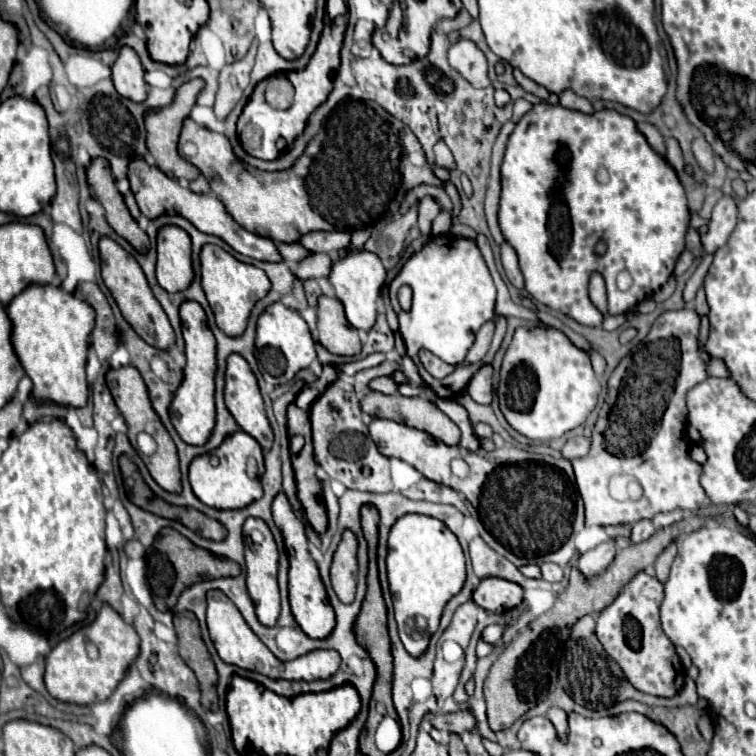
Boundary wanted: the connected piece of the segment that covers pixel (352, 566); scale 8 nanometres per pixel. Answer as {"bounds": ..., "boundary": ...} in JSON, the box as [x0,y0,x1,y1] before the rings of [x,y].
{"bounds":[330,529,358,603],"boundary":[[[346,529],[342,533],[342,541],[340,541],[338,549],[334,551],[334,559],[332,559],[332,567],[330,567],[332,587],[334,587],[334,591],[342,603],[354,601],[356,573],[358,573],[356,549],[358,549],[356,535]]]}

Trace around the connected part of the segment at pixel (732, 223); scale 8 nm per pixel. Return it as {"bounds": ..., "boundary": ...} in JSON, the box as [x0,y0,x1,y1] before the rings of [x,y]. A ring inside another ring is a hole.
{"bounds":[702,195,736,253],"boundary":[[[722,195],[722,199],[716,203],[712,211],[712,219],[708,225],[708,233],[702,235],[702,245],[706,253],[714,253],[720,249],[726,241],[728,235],[736,227],[736,199],[730,195]]]}

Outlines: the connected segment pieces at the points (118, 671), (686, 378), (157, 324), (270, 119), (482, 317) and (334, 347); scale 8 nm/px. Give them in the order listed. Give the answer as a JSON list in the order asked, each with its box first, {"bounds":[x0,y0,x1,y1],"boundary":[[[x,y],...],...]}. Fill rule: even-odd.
[{"bounds":[46,605,140,705],"boundary":[[[102,605],[98,617],[90,627],[76,631],[66,641],[58,643],[46,657],[46,689],[48,693],[64,703],[74,705],[94,705],[98,701],[106,701],[122,677],[126,675],[128,667],[136,661],[140,653],[140,637],[136,629],[128,625],[110,605]],[[88,643],[94,643],[98,649],[98,659],[90,659]]]},{"bounds":[572,307,712,527],"boundary":[[[684,307],[678,311],[666,311],[654,321],[646,339],[632,353],[628,353],[610,375],[608,397],[598,419],[600,429],[592,433],[590,453],[586,457],[572,461],[576,473],[576,485],[586,505],[586,525],[604,525],[604,527],[618,523],[634,525],[636,521],[652,519],[656,513],[662,511],[674,511],[674,509],[698,511],[712,505],[712,501],[700,487],[702,465],[692,461],[692,457],[688,455],[690,439],[684,437],[686,415],[688,415],[686,393],[708,377],[706,367],[710,355],[700,345],[698,333],[700,333],[700,315],[694,309]],[[612,475],[634,475],[644,489],[642,497],[638,501],[616,501],[610,495],[606,495],[608,481]]]},{"bounds":[100,237,174,349],"boundary":[[[102,237],[100,239],[100,261],[102,261],[102,279],[104,285],[110,289],[114,301],[118,303],[118,309],[122,311],[124,319],[128,319],[128,323],[132,325],[132,329],[150,345],[158,347],[158,349],[166,349],[168,345],[174,343],[174,331],[172,325],[162,309],[162,305],[156,301],[156,297],[152,295],[152,289],[140,269],[140,265],[136,263],[136,259],[126,253],[116,241],[112,241],[110,237]]]},{"bounds":[238,15,348,159],"boundary":[[[328,15],[324,17],[324,29],[320,35],[320,41],[316,45],[316,51],[312,55],[312,59],[308,61],[308,67],[304,67],[302,71],[288,71],[288,79],[292,81],[294,89],[296,89],[296,97],[294,103],[290,105],[288,111],[276,111],[272,107],[268,107],[268,103],[264,101],[264,89],[266,89],[266,81],[260,81],[242,115],[238,117],[238,139],[244,147],[244,151],[248,151],[248,155],[258,157],[258,159],[276,159],[276,141],[278,137],[284,137],[286,145],[290,145],[306,127],[306,121],[310,117],[310,113],[322,105],[328,97],[328,93],[332,91],[332,79],[340,67],[340,47],[342,47],[342,39],[344,39],[344,29],[348,23],[348,15],[338,15],[336,19],[330,19]]]},{"bounds":[388,233,506,399],"boundary":[[[450,233],[432,235],[424,243],[424,247],[402,265],[400,273],[390,281],[388,293],[392,309],[400,319],[400,333],[406,343],[408,357],[416,363],[424,383],[432,387],[436,395],[442,399],[458,399],[466,389],[468,381],[472,379],[472,375],[478,371],[478,367],[492,363],[494,353],[498,351],[506,333],[506,317],[496,315],[496,285],[482,259],[480,249],[472,239],[454,237]],[[402,285],[410,285],[414,291],[414,303],[410,313],[404,313],[398,305],[396,295]],[[490,319],[496,323],[496,331],[486,357],[478,365],[462,365],[468,349],[474,343],[476,331]],[[418,349],[428,349],[442,361],[452,363],[454,371],[442,381],[428,381],[430,377],[418,359]]]},{"bounds":[318,295,360,355],"boundary":[[[322,295],[318,299],[318,341],[336,355],[358,355],[360,337],[346,315],[344,307],[336,297]]]}]

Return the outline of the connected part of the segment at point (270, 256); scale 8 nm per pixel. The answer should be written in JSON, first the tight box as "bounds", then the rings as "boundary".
{"bounds":[128,159,282,261],"boundary":[[[132,159],[132,163],[128,165],[128,181],[130,181],[130,189],[132,189],[134,197],[136,197],[136,203],[140,203],[142,215],[146,215],[150,219],[154,219],[154,217],[158,217],[162,213],[182,215],[198,231],[224,239],[232,249],[236,249],[242,255],[248,255],[248,257],[254,257],[254,259],[262,259],[262,261],[282,261],[282,257],[276,251],[274,243],[270,239],[266,239],[266,237],[258,237],[258,235],[242,229],[226,213],[226,209],[224,209],[224,205],[222,205],[222,201],[218,197],[208,197],[208,195],[202,195],[202,193],[194,193],[194,191],[178,185],[176,179],[168,177],[158,167],[148,165],[144,159]]]}

